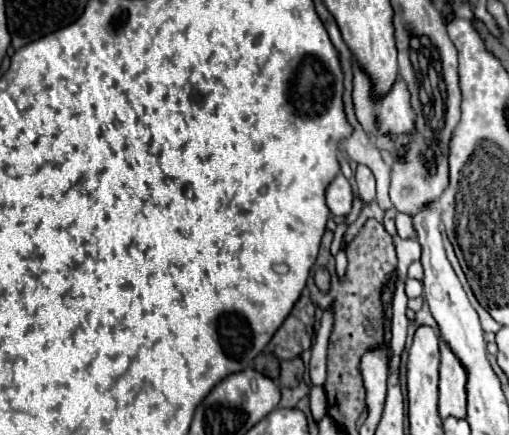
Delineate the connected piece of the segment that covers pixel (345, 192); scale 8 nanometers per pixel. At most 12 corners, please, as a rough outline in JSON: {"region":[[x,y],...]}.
{"region":[[339,173],[327,187],[333,217],[345,217],[353,201],[351,185]]}

